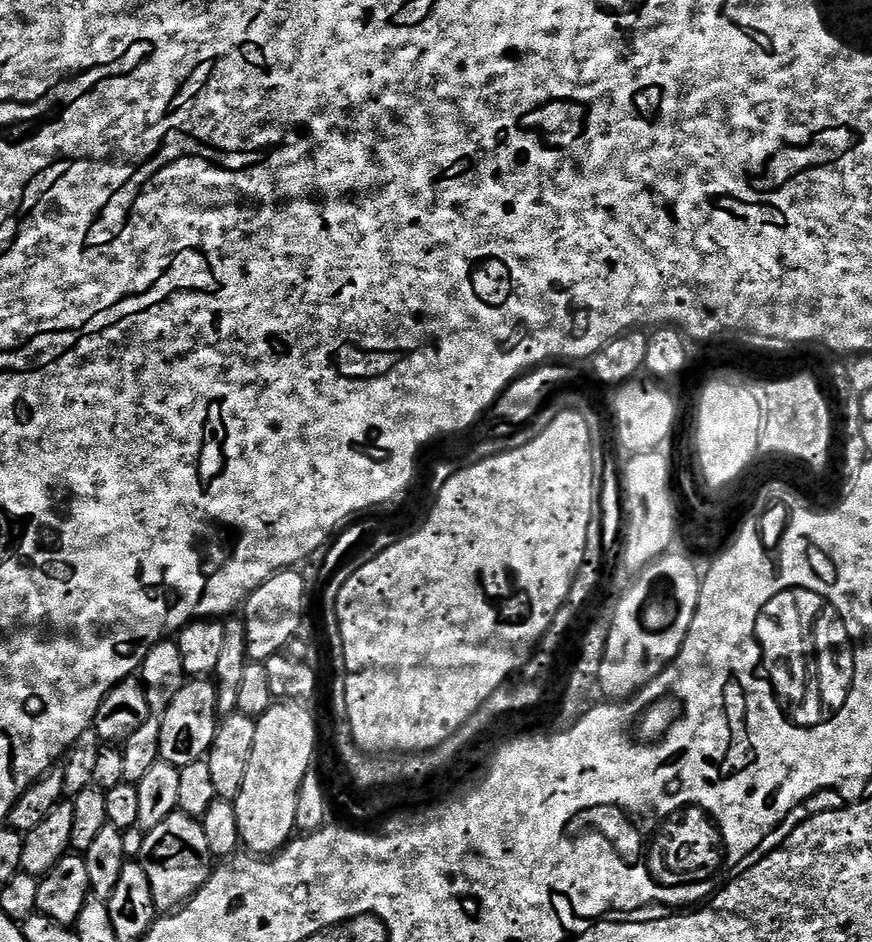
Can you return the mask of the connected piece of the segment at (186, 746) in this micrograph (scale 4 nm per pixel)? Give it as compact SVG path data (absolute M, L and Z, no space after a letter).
M208 678L189 679L182 690L178 690L174 702L170 702L170 706L159 717L160 758L179 769L190 766L190 762L205 759L212 749L220 715L217 685Z

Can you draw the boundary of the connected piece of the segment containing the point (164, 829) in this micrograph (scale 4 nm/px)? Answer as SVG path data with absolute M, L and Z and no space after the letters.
M179 810L172 812L166 822L147 829L139 859L146 870L146 878L150 878L156 907L164 914L171 914L187 904L202 890L214 871L214 857L210 842L206 842L203 823Z

